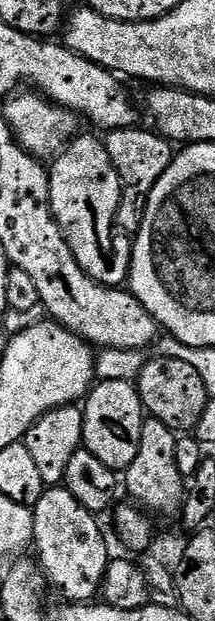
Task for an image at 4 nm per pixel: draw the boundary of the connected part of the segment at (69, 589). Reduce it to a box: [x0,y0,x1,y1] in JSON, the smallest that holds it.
[33,488,109,604]

